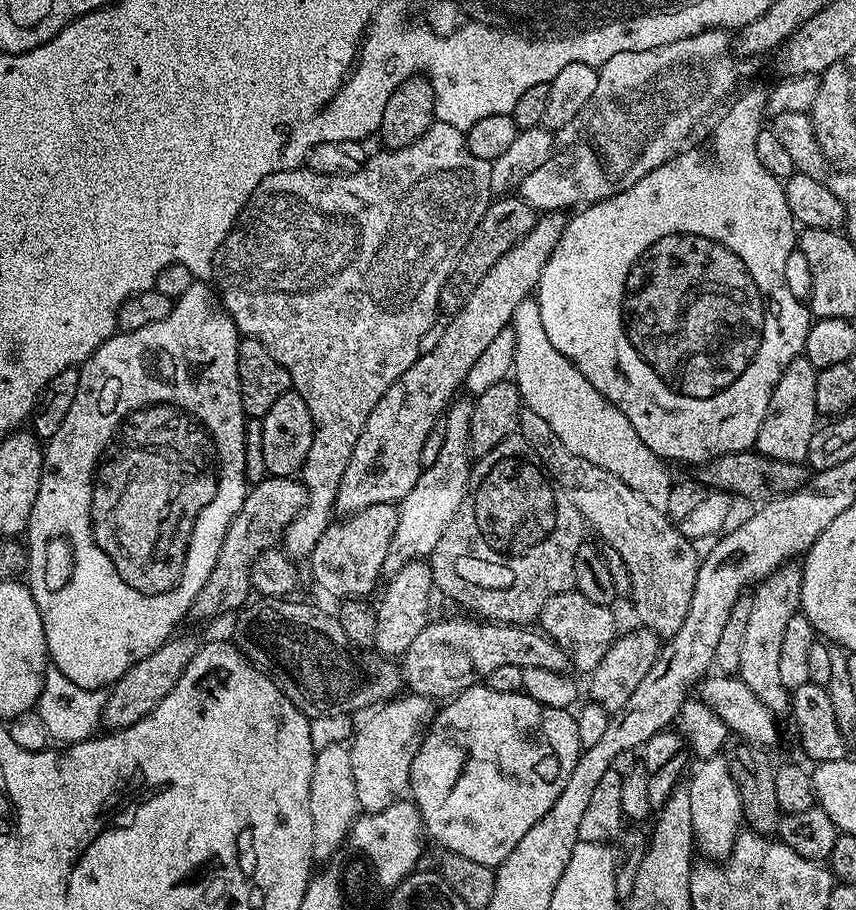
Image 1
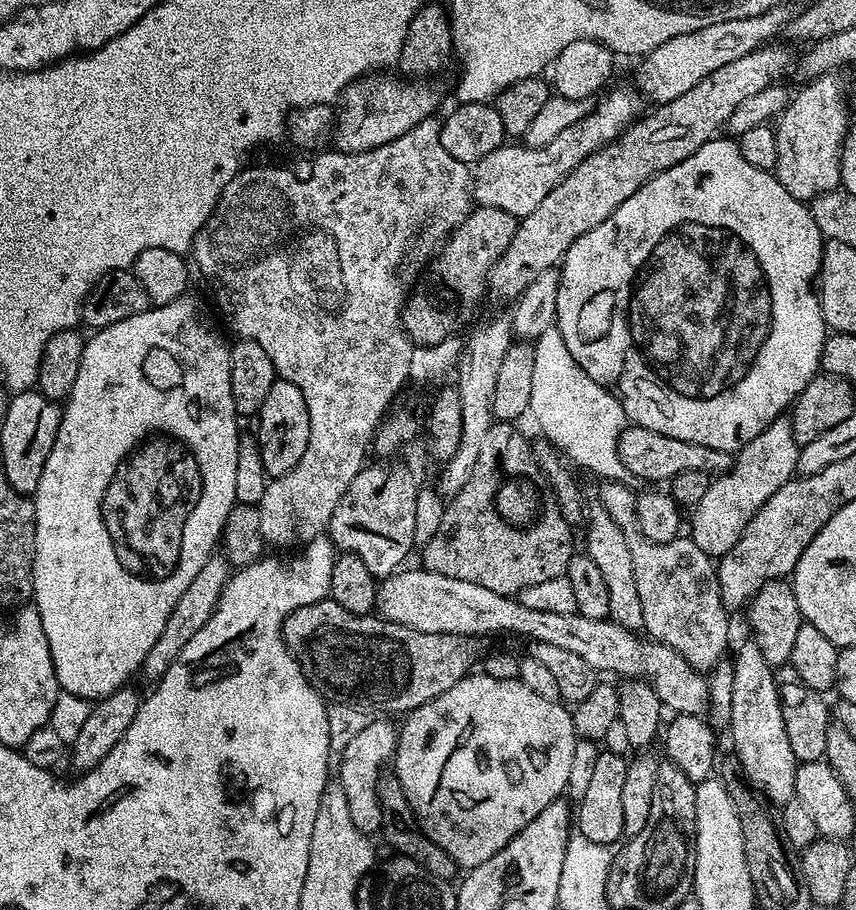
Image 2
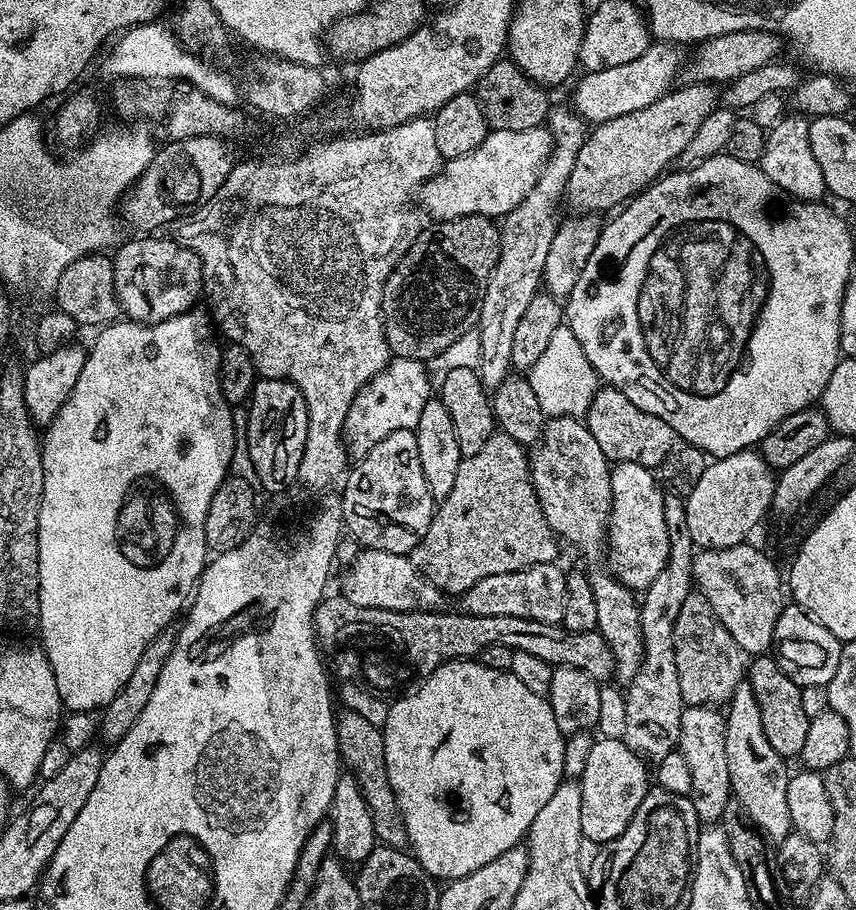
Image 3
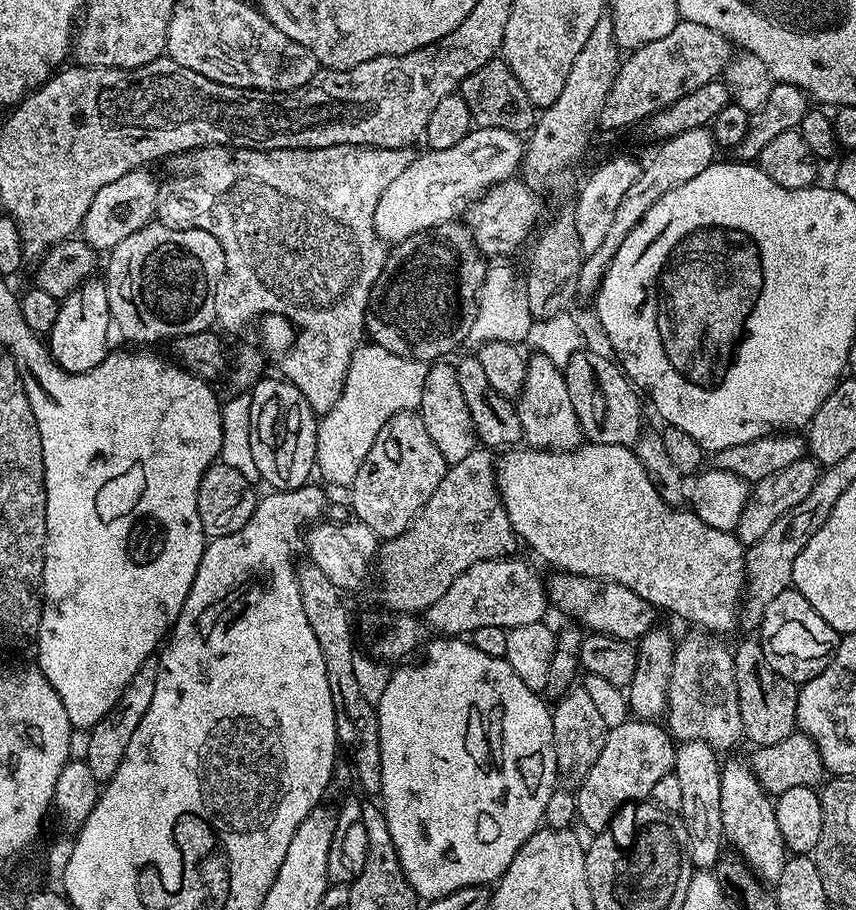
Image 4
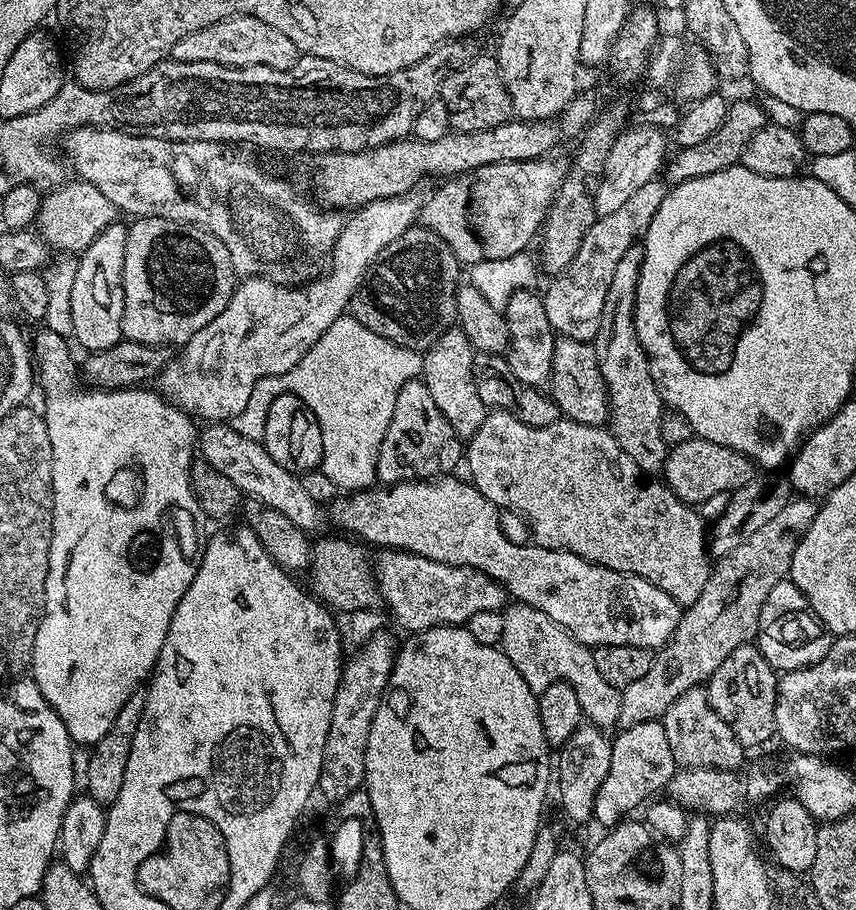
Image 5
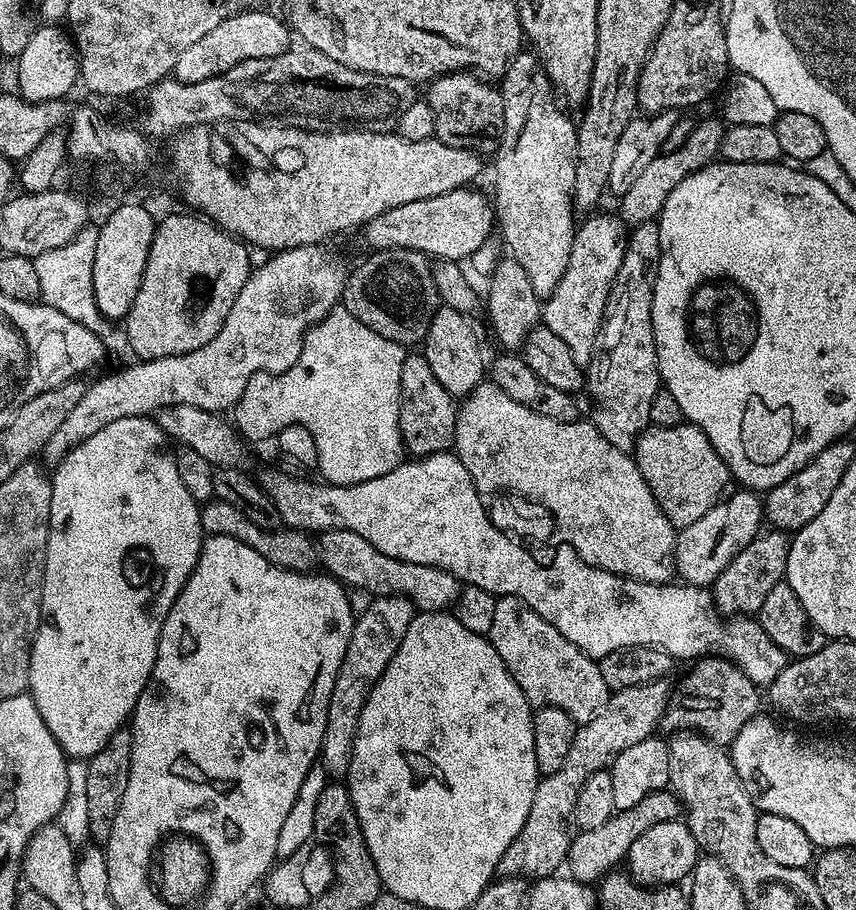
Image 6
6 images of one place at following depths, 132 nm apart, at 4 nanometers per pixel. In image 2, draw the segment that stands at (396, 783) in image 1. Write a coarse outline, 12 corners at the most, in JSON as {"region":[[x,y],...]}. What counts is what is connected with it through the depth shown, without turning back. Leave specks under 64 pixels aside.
{"region":[[369,719],[339,753],[350,822],[385,823],[378,778],[396,754],[397,725]]}

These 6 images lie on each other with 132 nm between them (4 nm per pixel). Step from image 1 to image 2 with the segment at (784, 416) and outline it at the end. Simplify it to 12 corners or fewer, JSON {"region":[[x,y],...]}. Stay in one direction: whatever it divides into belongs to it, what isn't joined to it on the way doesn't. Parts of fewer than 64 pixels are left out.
{"region":[[781,416],[737,452],[690,514],[716,560],[795,475],[800,446]]}

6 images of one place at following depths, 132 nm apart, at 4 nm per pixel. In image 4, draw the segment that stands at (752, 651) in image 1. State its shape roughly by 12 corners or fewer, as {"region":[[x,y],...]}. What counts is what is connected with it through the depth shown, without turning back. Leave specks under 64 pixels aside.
{"region":[[747,759],[723,761],[724,839],[765,885],[790,855]]}

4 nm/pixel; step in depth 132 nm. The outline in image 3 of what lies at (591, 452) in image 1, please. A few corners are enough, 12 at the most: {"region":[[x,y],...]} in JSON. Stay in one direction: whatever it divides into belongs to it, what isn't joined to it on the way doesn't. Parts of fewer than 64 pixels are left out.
{"region":[[567,323],[526,378],[545,417],[588,415],[598,377]]}

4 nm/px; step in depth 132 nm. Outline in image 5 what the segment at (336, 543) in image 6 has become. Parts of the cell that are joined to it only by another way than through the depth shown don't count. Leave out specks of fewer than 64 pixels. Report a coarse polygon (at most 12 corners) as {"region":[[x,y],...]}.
{"region":[[380,550],[383,607],[405,633],[505,607],[478,570]]}

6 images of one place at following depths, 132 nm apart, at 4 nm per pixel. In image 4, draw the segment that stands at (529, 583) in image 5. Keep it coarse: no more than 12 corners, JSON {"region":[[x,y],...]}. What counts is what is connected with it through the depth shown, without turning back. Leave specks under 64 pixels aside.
{"region":[[557,571],[551,607],[592,632],[639,641],[654,609],[613,580]]}

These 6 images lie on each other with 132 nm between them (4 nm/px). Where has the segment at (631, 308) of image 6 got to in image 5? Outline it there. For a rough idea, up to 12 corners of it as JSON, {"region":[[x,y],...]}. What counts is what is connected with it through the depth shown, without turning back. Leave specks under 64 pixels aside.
{"region":[[644,246],[622,254],[594,343],[607,427],[646,474],[664,471],[666,405],[634,322]]}

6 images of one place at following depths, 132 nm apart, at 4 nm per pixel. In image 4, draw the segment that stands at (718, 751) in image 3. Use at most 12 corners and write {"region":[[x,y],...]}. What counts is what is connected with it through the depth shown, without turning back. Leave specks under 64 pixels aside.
{"region":[[701,740],[676,744],[678,815],[696,870],[726,848],[722,760]]}

